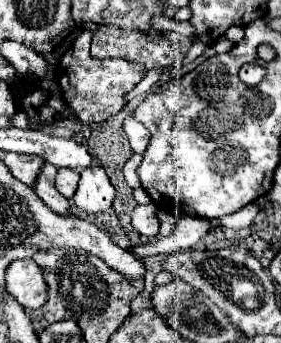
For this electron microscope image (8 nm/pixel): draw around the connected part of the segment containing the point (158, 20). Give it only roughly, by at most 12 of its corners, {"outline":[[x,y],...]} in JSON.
{"outline":[[153,17],[153,27],[167,33],[193,35],[189,23],[169,17]]}

